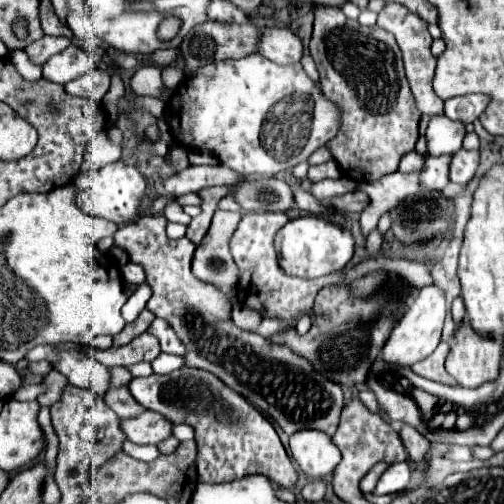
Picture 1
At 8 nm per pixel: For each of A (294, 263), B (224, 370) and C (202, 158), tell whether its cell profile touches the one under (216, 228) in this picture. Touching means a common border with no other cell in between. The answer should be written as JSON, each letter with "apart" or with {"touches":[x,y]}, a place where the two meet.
{"A":"apart","B":{"touches":[203,280]},"C":"apart"}

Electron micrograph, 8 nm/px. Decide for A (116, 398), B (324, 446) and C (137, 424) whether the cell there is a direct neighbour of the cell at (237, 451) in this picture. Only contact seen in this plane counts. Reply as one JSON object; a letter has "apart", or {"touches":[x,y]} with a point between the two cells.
{"A":{"touches":[135,398]},"B":{"touches":[296,467]},"C":{"touches":[161,415]}}

